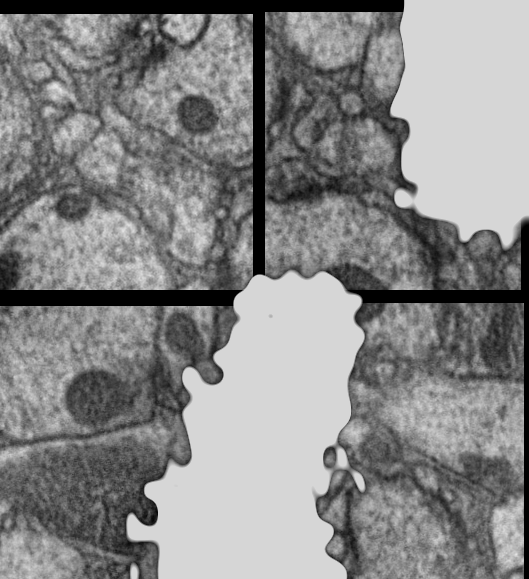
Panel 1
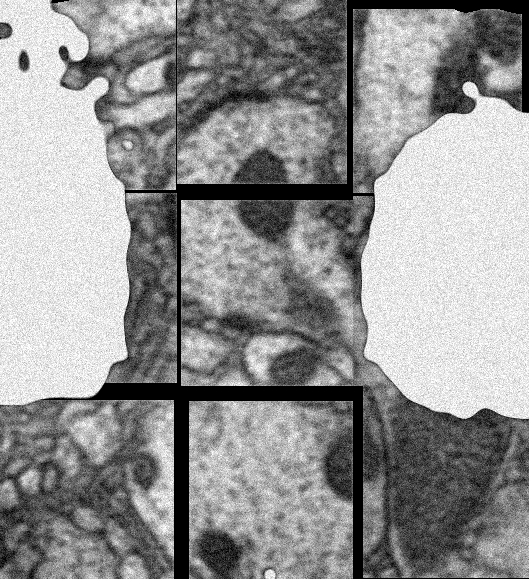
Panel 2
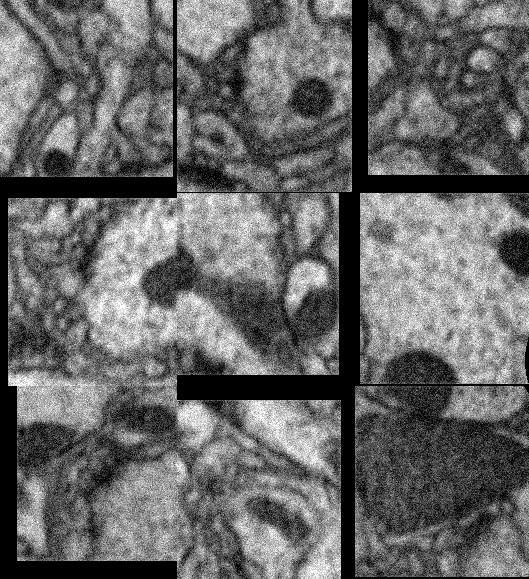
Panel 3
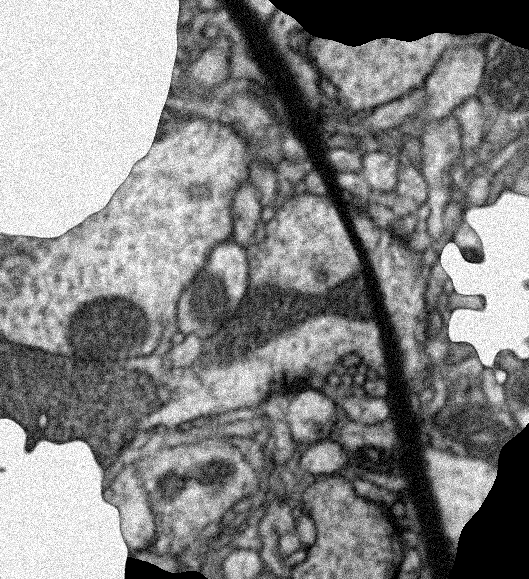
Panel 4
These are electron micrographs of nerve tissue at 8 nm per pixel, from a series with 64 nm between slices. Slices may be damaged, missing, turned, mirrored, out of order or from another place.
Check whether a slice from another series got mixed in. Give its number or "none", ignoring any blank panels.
none

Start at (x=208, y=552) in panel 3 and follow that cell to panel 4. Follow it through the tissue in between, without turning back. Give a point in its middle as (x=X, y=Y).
(x=249, y=540)

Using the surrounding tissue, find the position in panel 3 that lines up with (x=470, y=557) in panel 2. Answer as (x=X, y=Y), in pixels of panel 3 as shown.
(x=513, y=509)

